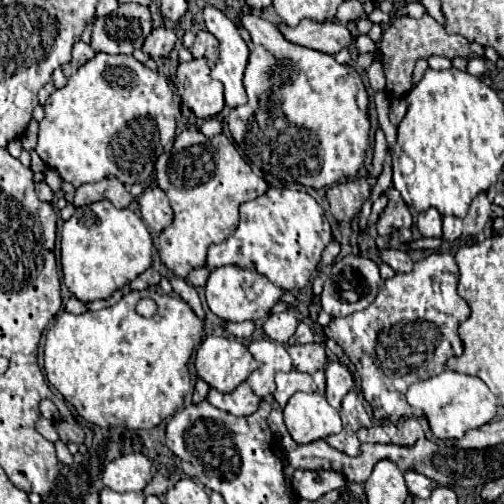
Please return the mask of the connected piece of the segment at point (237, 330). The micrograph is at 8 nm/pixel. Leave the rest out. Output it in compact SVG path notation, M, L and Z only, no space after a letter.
M245 321L242 323L224 322L224 329L231 335L238 338L249 338L255 330L253 321Z

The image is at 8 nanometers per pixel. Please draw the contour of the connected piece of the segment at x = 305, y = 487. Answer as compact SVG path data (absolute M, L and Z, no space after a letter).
M294 471L292 477L292 489L296 491L298 497L302 499L318 499L322 497L322 493L328 493L332 489L340 489L342 485L346 485L344 477L338 477L338 473L330 473L330 471Z

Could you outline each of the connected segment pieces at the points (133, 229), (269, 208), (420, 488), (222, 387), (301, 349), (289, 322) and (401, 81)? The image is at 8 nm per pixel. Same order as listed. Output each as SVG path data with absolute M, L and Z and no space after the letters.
M98 201L86 207L80 207L74 211L72 219L64 223L62 227L62 277L66 287L84 303L90 303L94 299L108 299L116 289L122 289L130 281L134 281L138 275L142 275L154 259L154 243L148 227L142 223L142 219L130 211L130 209L116 209L110 201Z
M270 189L262 197L240 205L240 225L224 243L208 249L208 267L236 265L268 277L286 291L304 289L318 269L324 247L332 241L330 223L322 207L306 191Z
M406 471L404 473L406 477L406 487L408 491L414 495L414 497L422 497L422 499L428 499L430 493L432 493L432 481L416 471Z
M210 335L196 353L198 377L222 393L234 391L258 367L260 363L250 355L248 347L236 339Z
M308 343L308 345L292 345L288 347L288 353L294 361L294 369L316 373L318 369L326 367L326 351L320 343Z
M282 311L282 313L268 315L262 325L262 331L266 333L268 339L278 341L278 343L286 343L294 335L296 325L298 325L298 319L290 311Z
M424 15L420 19L414 17L398 17L392 21L392 25L382 33L380 39L380 63L384 65L386 75L386 97L388 99L402 99L412 89L412 71L418 59L428 59L432 55L442 55L448 59L454 57L470 57L470 45L468 39L462 35L448 33L440 23L436 23L430 15Z

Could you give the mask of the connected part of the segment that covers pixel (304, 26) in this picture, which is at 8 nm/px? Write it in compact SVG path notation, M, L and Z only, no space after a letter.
M304 19L298 27L288 27L284 23L280 23L278 27L288 41L328 55L336 55L340 49L348 49L354 41L352 31L338 21L314 23L310 19Z

